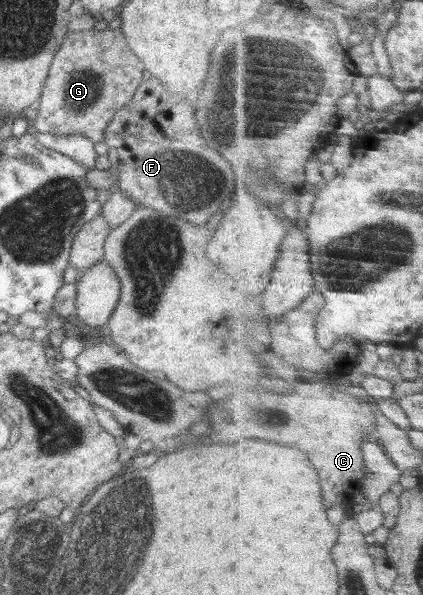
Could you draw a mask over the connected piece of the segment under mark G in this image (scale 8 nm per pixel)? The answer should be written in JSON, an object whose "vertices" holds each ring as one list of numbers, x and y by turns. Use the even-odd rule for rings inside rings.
{"vertices":[[95,28,87,31,68,32,64,42,56,51,51,62,48,76,45,78,42,94,37,101,38,114,30,123,32,129,39,133,53,135,84,135,94,144,104,141,105,128,113,116,121,109,135,93,143,80,143,62,129,49,124,33,120,29]]}

